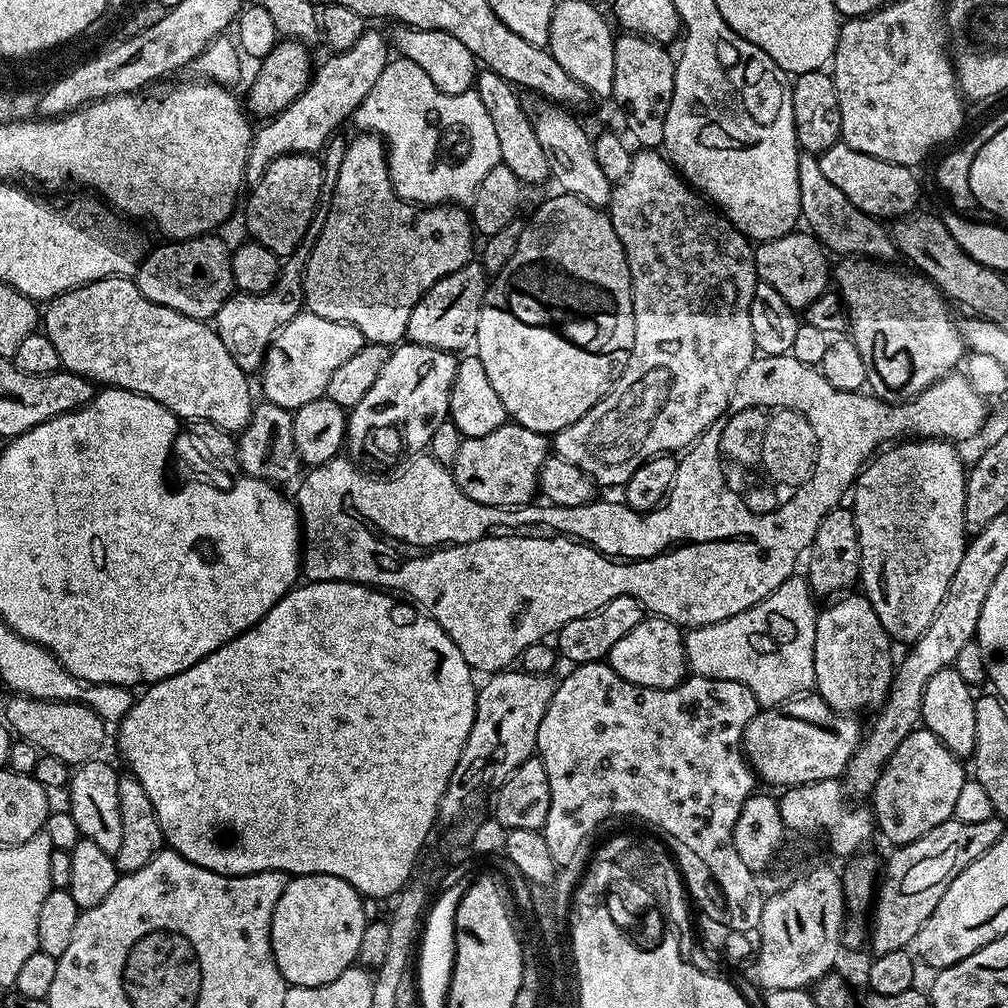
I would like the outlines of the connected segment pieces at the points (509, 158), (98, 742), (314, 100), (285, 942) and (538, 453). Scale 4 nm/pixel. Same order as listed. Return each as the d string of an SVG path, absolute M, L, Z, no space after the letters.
M487 70L477 71L474 91L482 98L482 106L490 110L490 118L494 121L494 131L498 134L500 163L514 170L521 185L540 184L544 179L547 181L550 176L548 155L538 142L538 134L532 125L533 117L524 113L524 104L520 101L521 93L506 78Z
M13 695L11 699L7 723L19 739L34 742L41 753L56 756L69 766L85 764L101 755L106 722L94 709L85 704L63 704L61 700L31 700L29 696Z
M366 30L354 46L345 52L332 52L329 60L315 65L308 86L294 102L283 111L271 117L261 128L255 129L244 179L249 185L257 184L262 174L281 156L293 156L296 152L319 153L333 136L341 131L344 123L356 115L356 107L363 102L366 94L378 82L378 74L388 65L390 44L383 32Z
M314 874L313 876L293 876L288 881L278 906L272 915L272 953L278 970L289 985L298 988L317 988L334 982L348 968L357 963L358 945L362 942L365 926L364 900L355 888L337 876Z
M509 422L482 438L465 438L450 471L458 486L474 502L495 508L519 508L533 503L544 461L550 455L550 440L543 432Z

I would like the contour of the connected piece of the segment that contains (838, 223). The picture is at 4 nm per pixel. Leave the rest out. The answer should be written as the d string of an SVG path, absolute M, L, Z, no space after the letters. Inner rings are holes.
M801 151L798 158L798 189L801 195L800 215L807 231L811 232L829 253L841 252L844 258L871 258L881 262L891 261L897 255L897 247L889 229L883 228L875 216L867 216L838 186L833 186L822 174L819 159L813 153ZM832 251L832 252L831 252Z

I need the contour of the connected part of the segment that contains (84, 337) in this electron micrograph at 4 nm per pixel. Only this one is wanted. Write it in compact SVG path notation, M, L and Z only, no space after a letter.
M107 276L104 280L95 280L89 284L82 285L81 288L75 288L66 294L56 297L45 308L42 312L42 331L45 336L50 338L50 342L54 342L54 350L58 350L58 358L63 371L84 376L97 386L121 388L127 392L136 392L146 398L154 398L154 402L166 406L169 414L173 417L181 416L185 422L194 420L214 422L214 426L233 434L239 434L246 426L246 422L250 422L254 399L252 400L252 388L248 385L248 380L250 380L249 373L243 372L238 366L238 362L234 362L234 358L230 358L230 350L226 350L226 346L222 346L222 338L218 338L215 327L209 326L203 320L187 317L186 314L179 313L178 310L168 309L164 305L150 301L143 296L142 291L136 285L135 279L128 276Z

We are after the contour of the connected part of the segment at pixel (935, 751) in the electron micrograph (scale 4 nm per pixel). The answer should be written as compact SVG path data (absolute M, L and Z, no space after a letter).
M928 728L916 729L900 743L890 762L882 770L872 788L870 807L879 835L889 840L889 845L909 844L922 834L930 834L934 826L953 819L954 805L966 772L961 757L955 756Z

